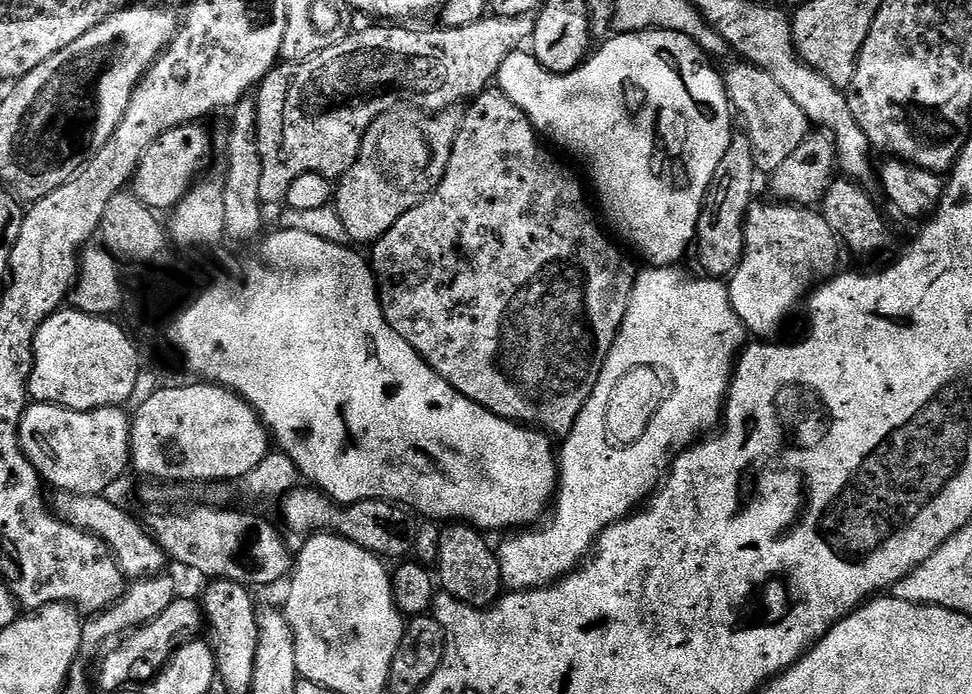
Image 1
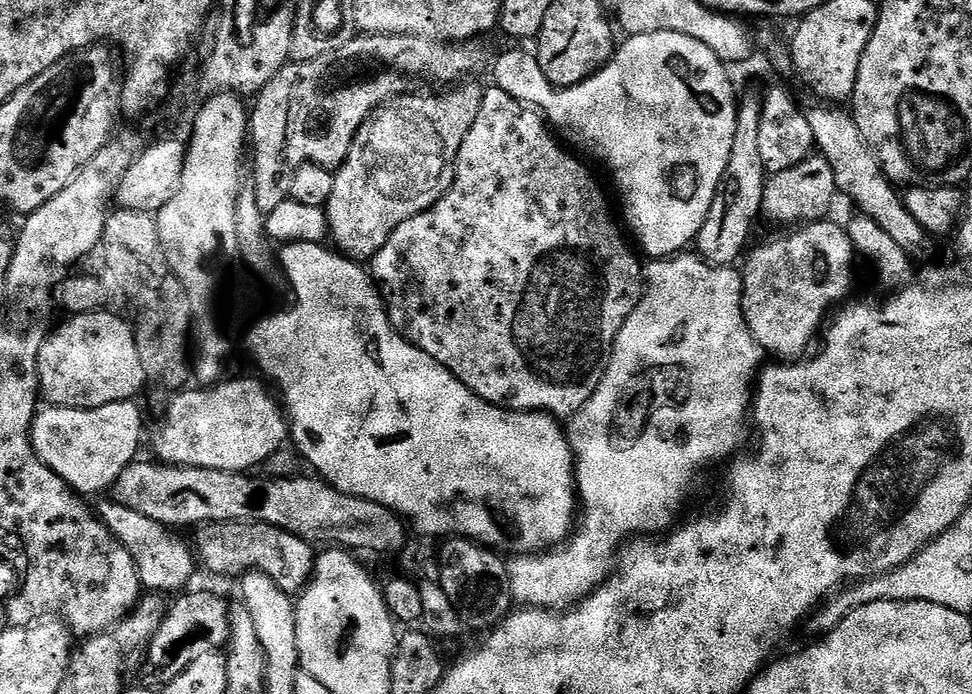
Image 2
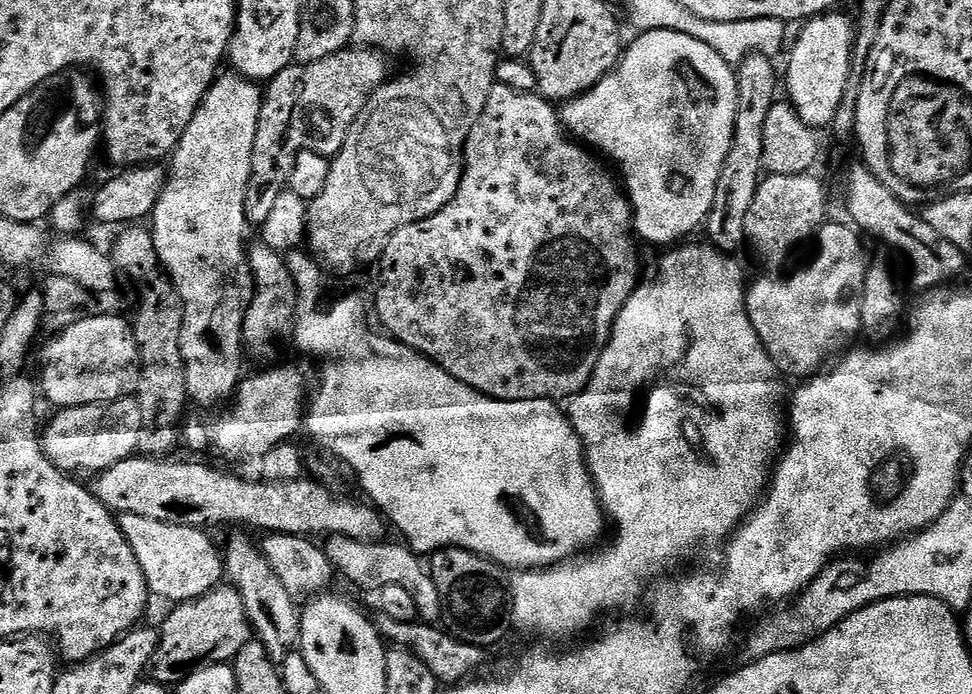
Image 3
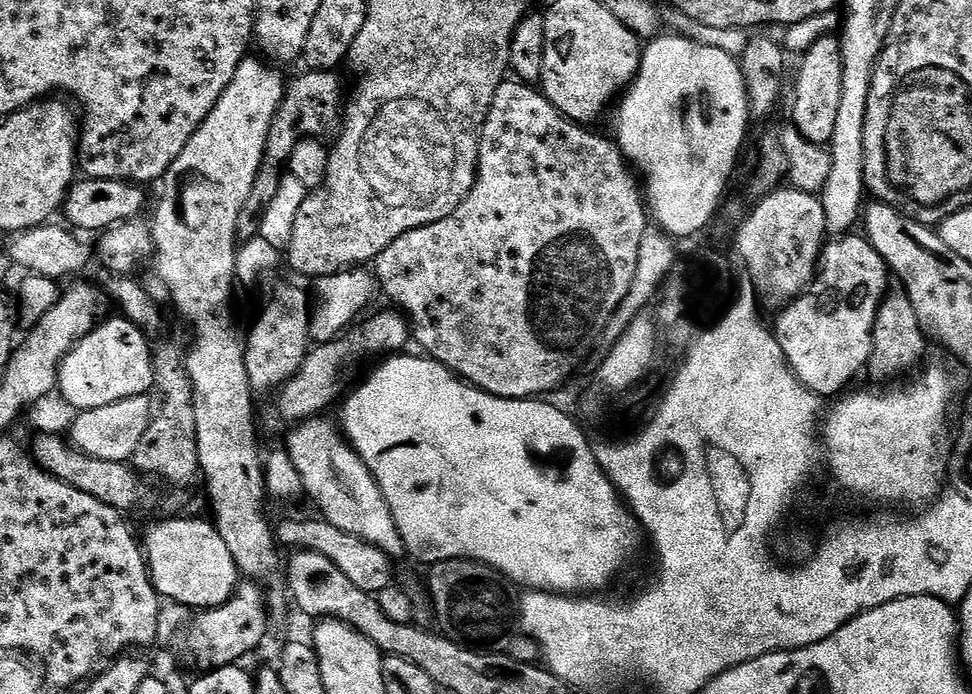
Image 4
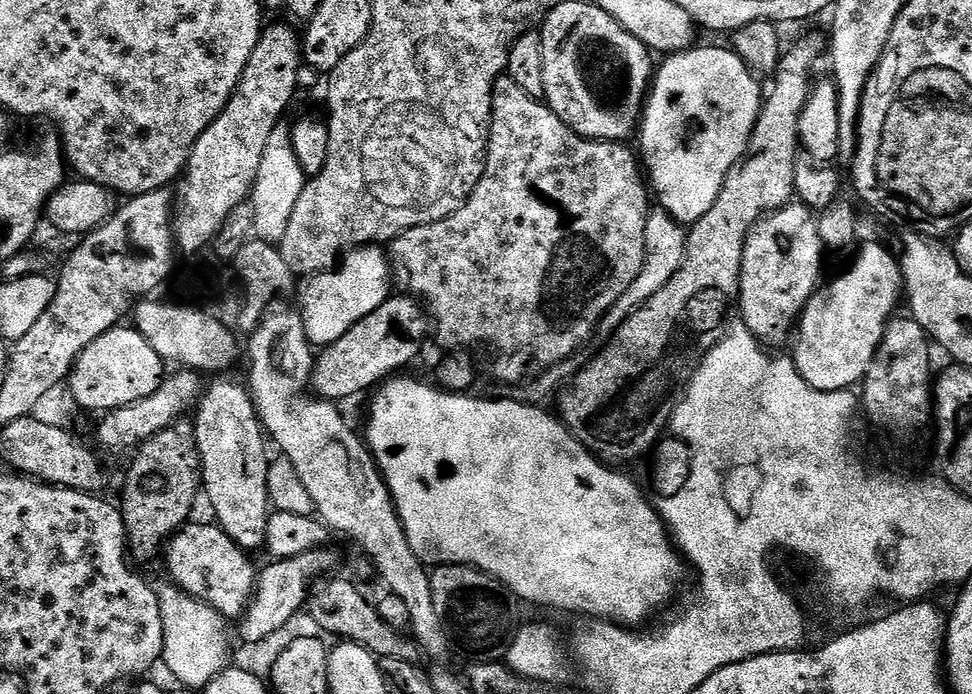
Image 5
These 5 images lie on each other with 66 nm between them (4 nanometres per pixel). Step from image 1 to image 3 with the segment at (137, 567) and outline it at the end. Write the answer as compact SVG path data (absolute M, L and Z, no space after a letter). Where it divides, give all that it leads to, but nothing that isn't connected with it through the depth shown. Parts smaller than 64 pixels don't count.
M138 514L120 516L119 522L153 597L161 596L171 602L196 600L221 587L226 576L222 552L219 547L216 549L205 529L154 522L154 518L142 518Z

